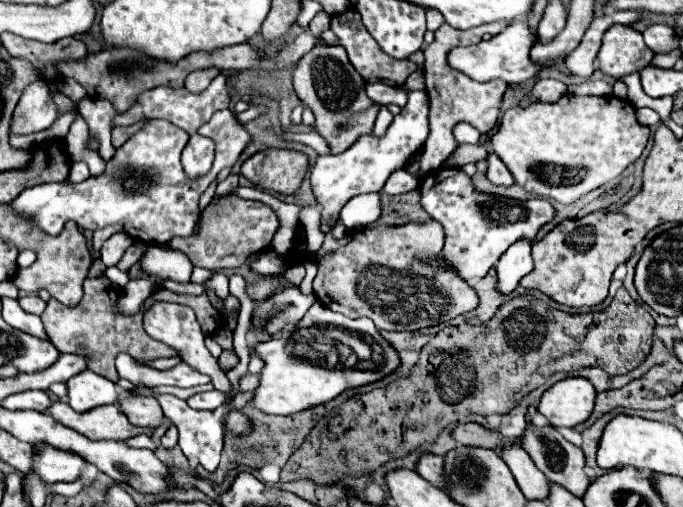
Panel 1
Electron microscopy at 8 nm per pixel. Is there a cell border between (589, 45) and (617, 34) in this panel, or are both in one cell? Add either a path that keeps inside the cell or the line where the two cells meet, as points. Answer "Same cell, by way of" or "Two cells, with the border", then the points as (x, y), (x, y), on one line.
Two cells, with the border (597, 71), (597, 54), (599, 53), (604, 33), (606, 33), (606, 31), (613, 24), (624, 24), (632, 26)

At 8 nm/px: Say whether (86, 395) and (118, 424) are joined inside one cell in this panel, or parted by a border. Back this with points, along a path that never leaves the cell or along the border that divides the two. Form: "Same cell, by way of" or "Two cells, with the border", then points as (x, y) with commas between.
Two cells, with the border (66, 400), (70, 404), (70, 407), (74, 409), (74, 411), (80, 413), (85, 413), (90, 411), (90, 409), (95, 409), (104, 405), (117, 404)

